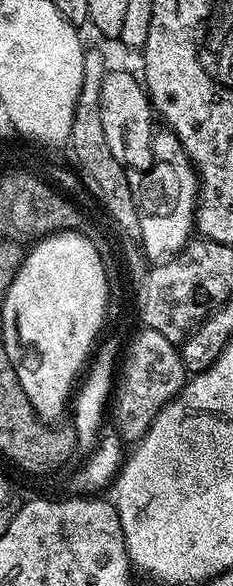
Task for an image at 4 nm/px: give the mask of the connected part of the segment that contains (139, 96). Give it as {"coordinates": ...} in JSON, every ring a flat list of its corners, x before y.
{"coordinates":[[109,69,102,80,100,93,100,111,102,112,102,129,106,135,106,145,109,146,114,160,129,171,146,172,152,167,152,118,154,111,148,101,148,91,144,89,141,79,136,78,128,70]]}

